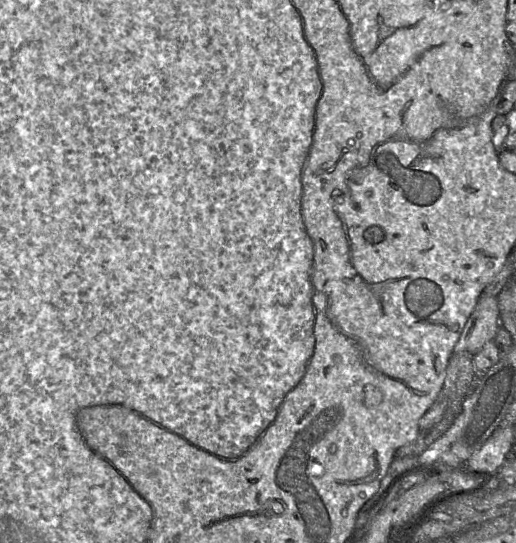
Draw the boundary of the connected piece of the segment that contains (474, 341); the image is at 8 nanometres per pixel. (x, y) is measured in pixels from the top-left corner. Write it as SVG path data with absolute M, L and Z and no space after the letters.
M482 296L468 318L453 353L467 351L473 356L490 340L494 340L500 326L497 297Z

